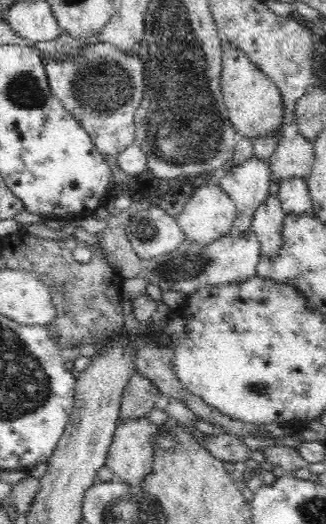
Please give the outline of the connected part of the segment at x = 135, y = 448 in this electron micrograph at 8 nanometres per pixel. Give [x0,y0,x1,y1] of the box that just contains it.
[106,417,161,486]

